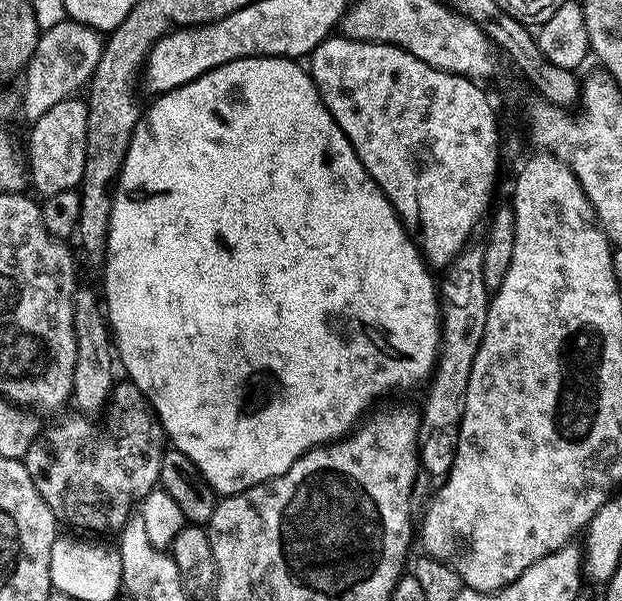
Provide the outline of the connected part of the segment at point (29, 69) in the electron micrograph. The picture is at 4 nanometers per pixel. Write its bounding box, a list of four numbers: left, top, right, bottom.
[22,19,104,122]

